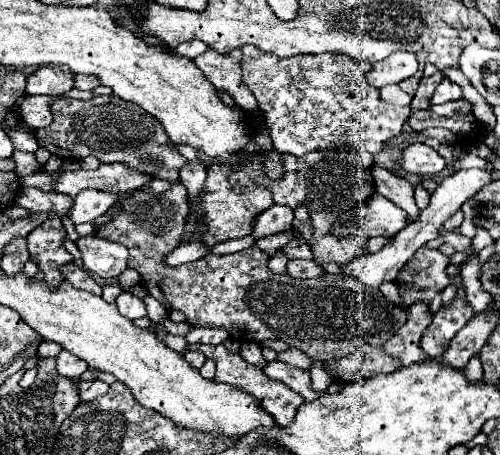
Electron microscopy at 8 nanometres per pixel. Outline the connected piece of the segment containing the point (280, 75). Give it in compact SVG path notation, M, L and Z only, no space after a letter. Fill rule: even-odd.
M252 45L242 47L242 81L252 91L258 101L258 107L270 127L270 137L274 141L274 149L280 153L304 155L316 149L334 149L336 143L348 143L358 151L368 151L372 155L380 153L384 145L400 135L402 125L410 117L410 107L388 105L380 101L380 91L368 87L364 83L364 75L370 65L356 61L348 55L340 53L318 53L318 55L296 55L288 59L280 59L272 53L262 53Z

